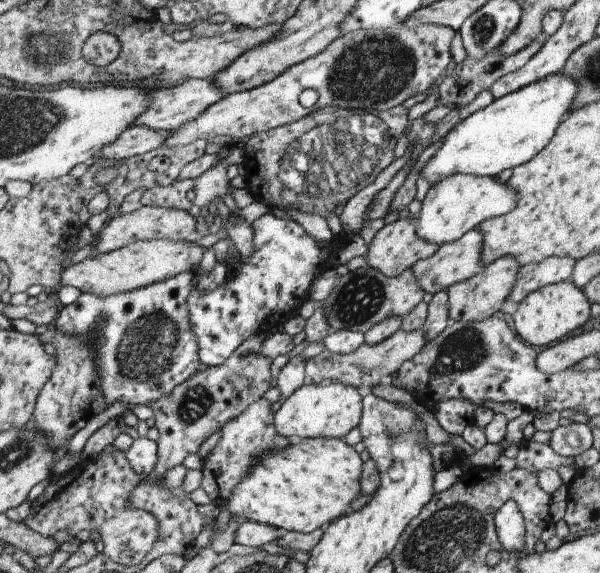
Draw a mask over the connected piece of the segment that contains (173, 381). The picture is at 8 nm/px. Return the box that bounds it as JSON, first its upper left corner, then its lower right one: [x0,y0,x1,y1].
[52,271,201,406]

